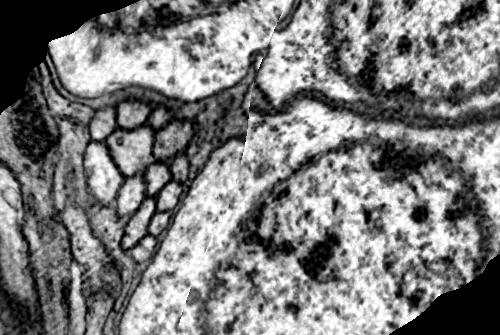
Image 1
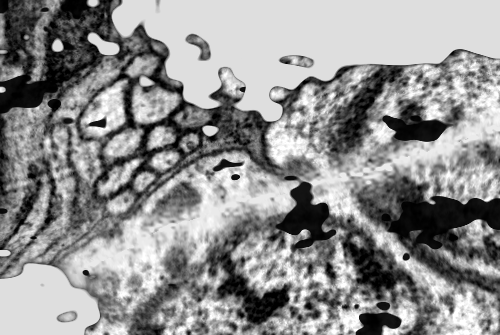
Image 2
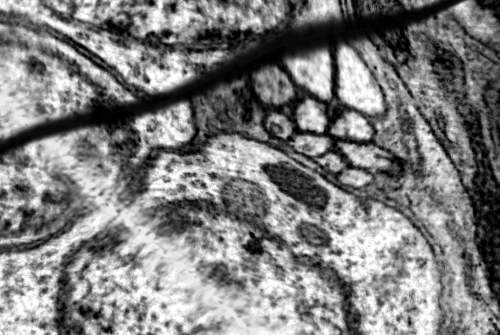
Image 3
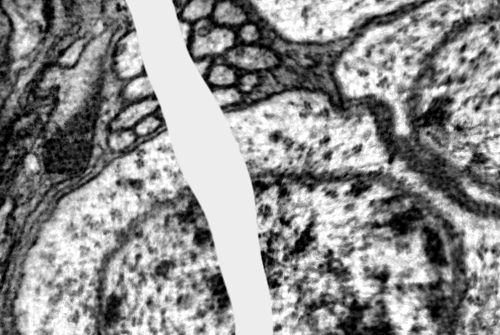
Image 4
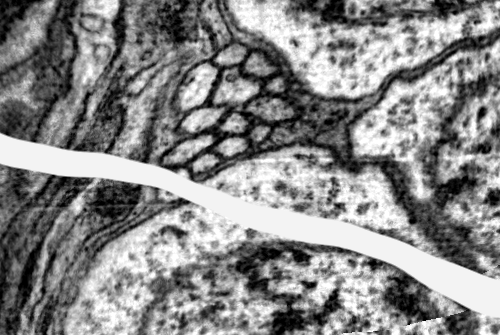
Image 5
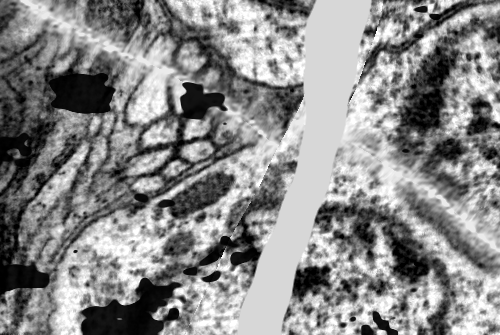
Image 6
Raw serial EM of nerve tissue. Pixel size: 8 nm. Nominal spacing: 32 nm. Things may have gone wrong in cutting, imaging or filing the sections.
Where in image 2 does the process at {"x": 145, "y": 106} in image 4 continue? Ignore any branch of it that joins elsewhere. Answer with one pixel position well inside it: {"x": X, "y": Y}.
{"x": 113, "y": 181}

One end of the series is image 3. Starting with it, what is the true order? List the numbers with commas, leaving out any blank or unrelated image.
3, 6, 2, 1, 5, 4

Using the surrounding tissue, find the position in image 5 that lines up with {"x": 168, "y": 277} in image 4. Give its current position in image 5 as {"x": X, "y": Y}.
{"x": 215, "y": 321}

